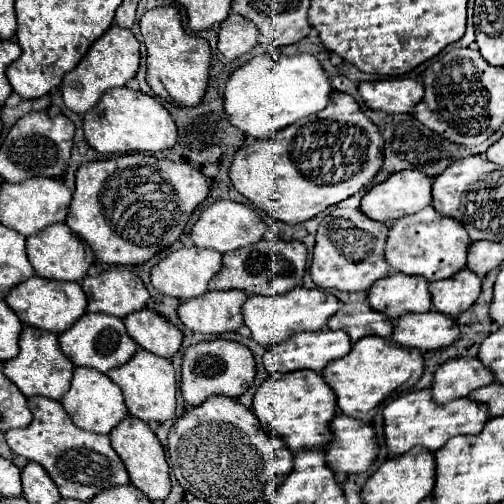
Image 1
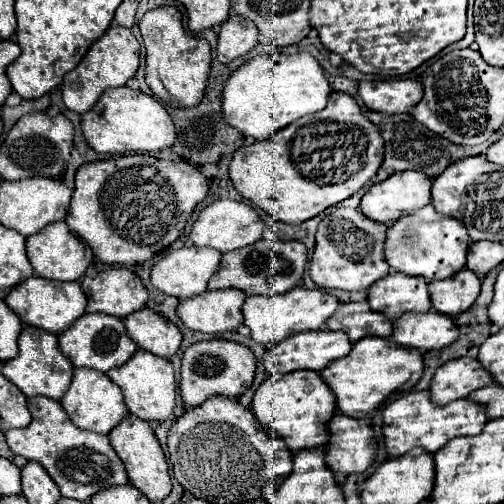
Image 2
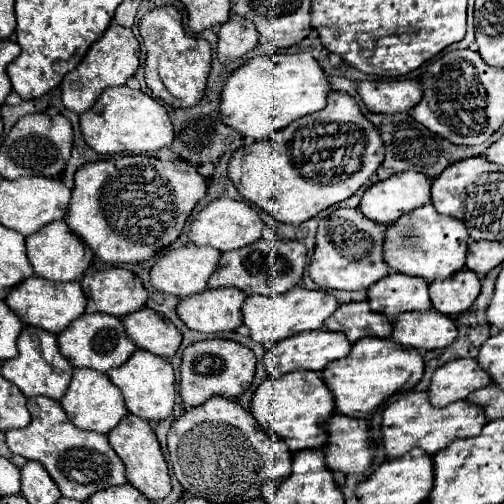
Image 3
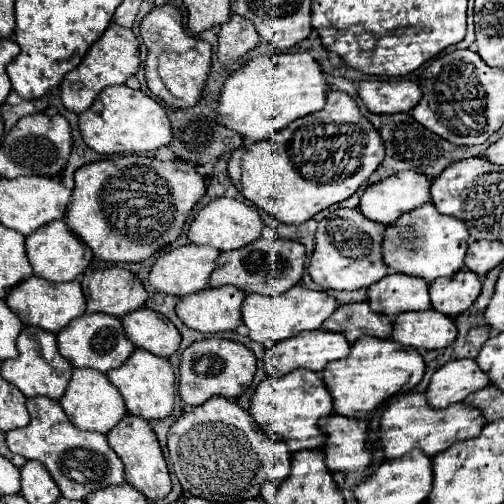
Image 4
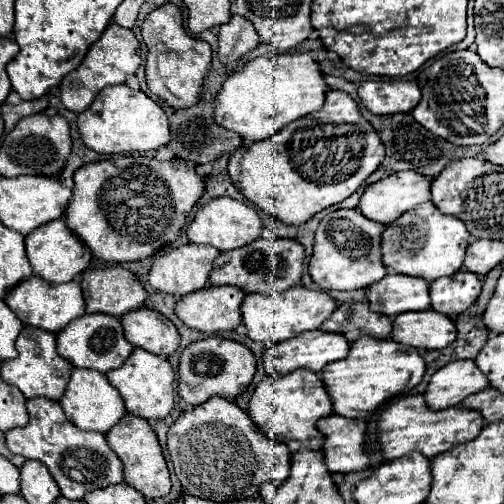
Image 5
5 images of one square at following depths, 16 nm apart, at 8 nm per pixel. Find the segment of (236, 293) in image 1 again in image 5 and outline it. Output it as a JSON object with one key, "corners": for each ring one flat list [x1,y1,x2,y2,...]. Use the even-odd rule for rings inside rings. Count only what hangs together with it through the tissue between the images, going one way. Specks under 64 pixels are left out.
{"corners":[[208,286,190,296,178,298,174,312,190,328,200,332,234,330,242,324,240,304,244,292,234,286]]}

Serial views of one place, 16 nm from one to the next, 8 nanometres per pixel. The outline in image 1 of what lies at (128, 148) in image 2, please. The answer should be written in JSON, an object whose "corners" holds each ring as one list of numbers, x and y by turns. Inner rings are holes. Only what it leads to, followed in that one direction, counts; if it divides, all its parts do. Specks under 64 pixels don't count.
{"corners":[[126,86,106,90,100,102,84,114,84,136,88,144,102,154,126,154,126,152,160,152,176,144,176,126,168,110,152,96]]}

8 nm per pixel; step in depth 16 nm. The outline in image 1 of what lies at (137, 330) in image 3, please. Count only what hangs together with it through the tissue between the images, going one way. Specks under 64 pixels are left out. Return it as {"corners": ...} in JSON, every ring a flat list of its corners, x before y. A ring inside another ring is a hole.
{"corners":[[150,308,128,314,124,318,124,326,128,330,128,336,140,348,162,358,172,358,182,344,182,332]]}

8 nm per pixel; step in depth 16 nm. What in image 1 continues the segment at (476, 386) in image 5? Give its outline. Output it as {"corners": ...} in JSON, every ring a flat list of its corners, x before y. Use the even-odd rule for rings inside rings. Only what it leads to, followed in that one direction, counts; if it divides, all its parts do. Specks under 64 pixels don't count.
{"corners":[[456,358,442,364,432,380,432,400,446,404,456,398,466,398,472,390,492,384,492,374,478,358]]}

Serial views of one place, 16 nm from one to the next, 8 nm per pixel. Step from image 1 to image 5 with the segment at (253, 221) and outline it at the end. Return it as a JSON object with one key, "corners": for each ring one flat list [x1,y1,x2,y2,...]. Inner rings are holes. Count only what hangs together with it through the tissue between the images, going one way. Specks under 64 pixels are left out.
{"corners":[[220,196,220,198,214,198,210,200,208,204,204,204,198,214,194,216,194,220,190,222,188,230,186,230,186,236,190,242,196,242,196,244,210,244,214,248,218,248,220,252,224,250,234,250,234,248,240,248,256,238,262,236,262,222,256,214,256,210,244,202,238,202,234,198,226,198,226,196]]}

